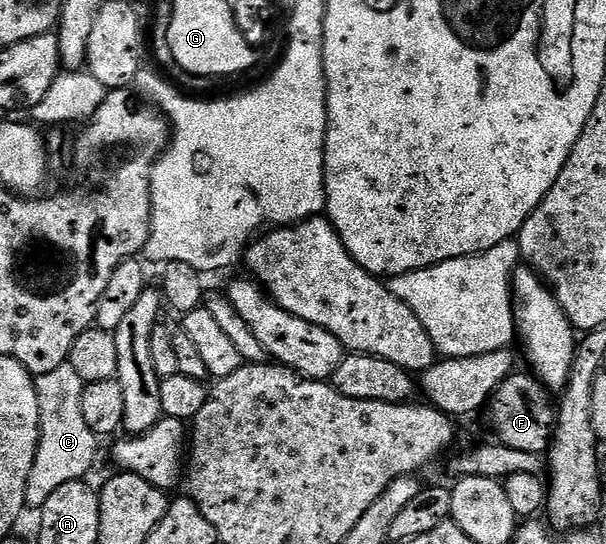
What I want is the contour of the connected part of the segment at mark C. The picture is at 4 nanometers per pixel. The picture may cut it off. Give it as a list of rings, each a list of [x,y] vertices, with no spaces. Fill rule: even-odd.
[[[65,362],[52,372],[37,375],[34,380],[36,404],[40,404],[40,440],[36,448],[36,460],[32,460],[32,472],[28,472],[28,488],[24,488],[26,505],[34,512],[41,511],[42,505],[56,488],[69,482],[81,482],[98,458],[99,435],[88,428],[80,399],[84,397],[86,383],[80,380],[72,364]]]

